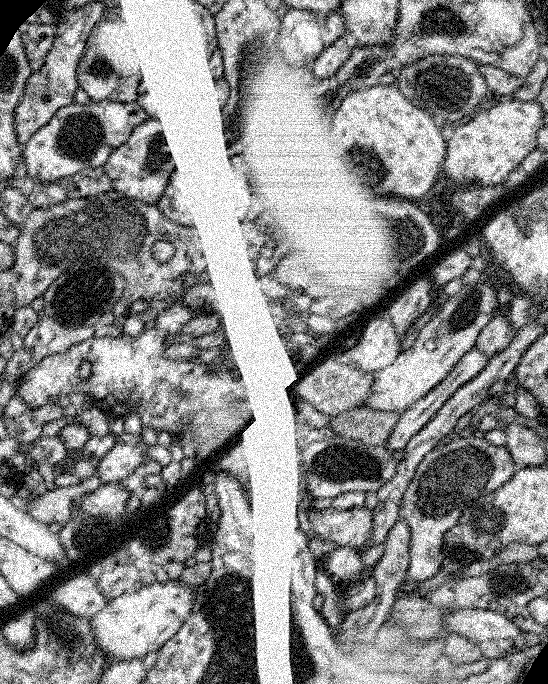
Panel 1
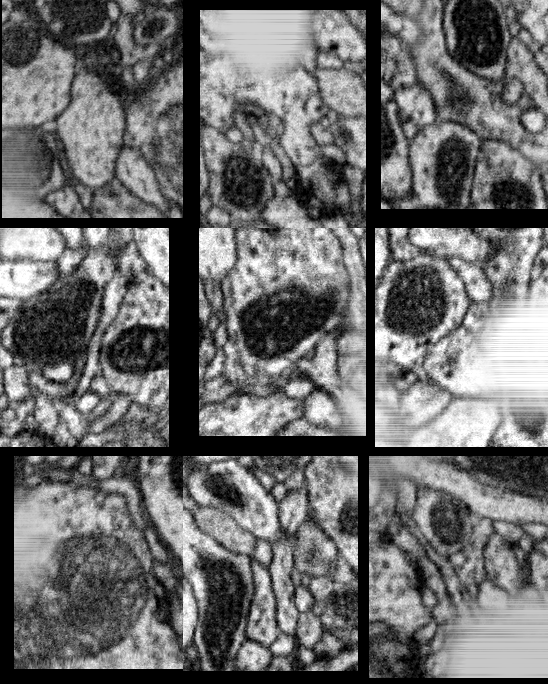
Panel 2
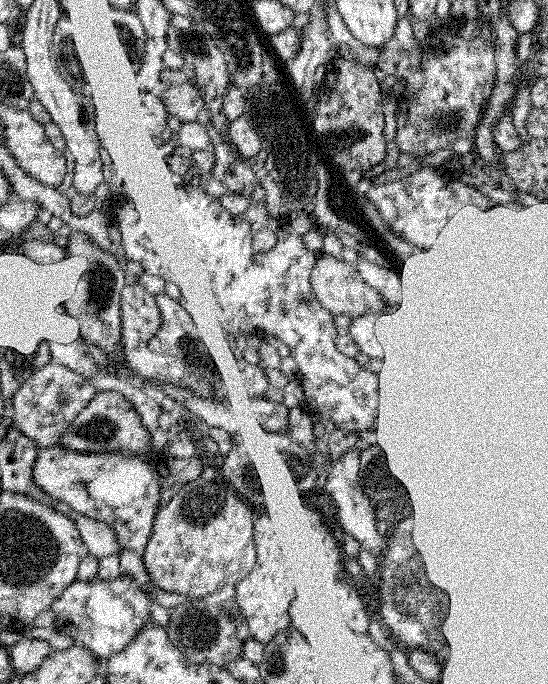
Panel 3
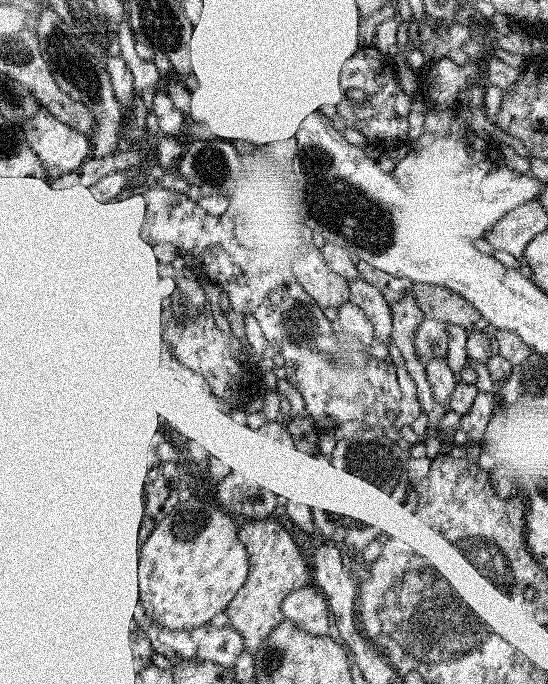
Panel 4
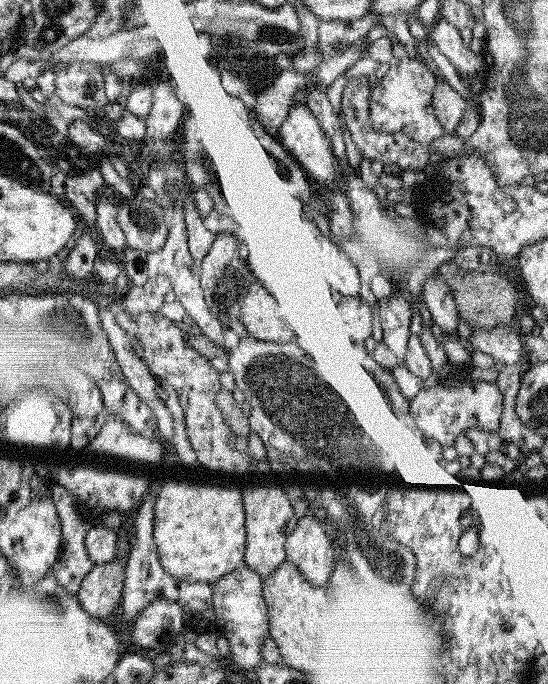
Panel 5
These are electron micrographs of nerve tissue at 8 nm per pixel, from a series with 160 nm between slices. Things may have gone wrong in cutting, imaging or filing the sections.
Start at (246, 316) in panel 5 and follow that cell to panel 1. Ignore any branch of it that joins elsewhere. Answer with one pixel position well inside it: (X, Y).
(334, 388)

